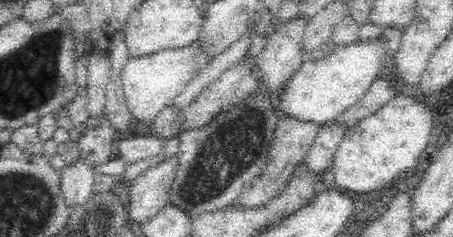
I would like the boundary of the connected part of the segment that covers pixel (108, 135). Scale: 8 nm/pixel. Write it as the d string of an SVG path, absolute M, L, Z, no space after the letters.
M106 120L93 132L85 134L77 145L80 159L92 166L106 165L115 158L113 139L116 138L114 130Z

